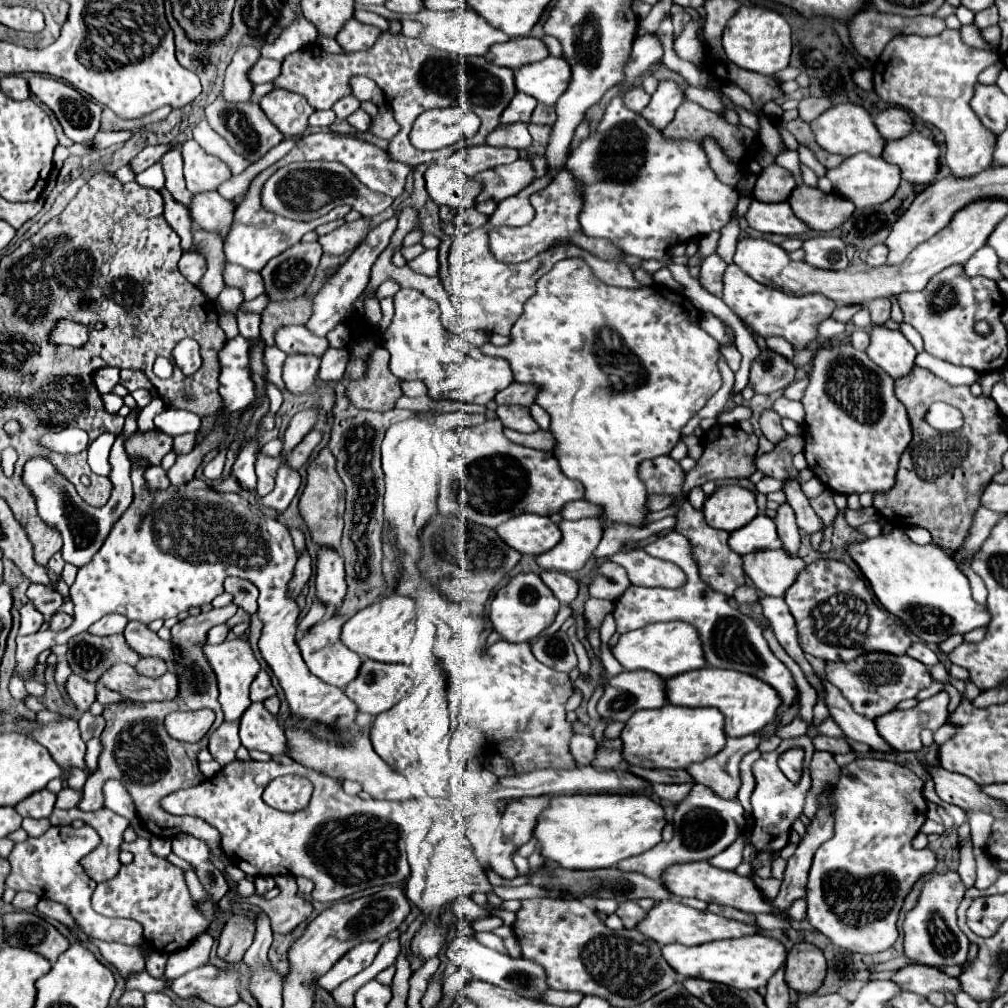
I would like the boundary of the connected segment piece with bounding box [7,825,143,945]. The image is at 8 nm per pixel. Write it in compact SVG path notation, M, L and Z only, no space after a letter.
M71 825L51 827L41 837L29 837L27 841L17 843L9 855L11 873L7 877L7 887L15 891L30 891L37 894L39 898L63 903L87 937L93 937L99 941L117 941L125 945L141 945L143 927L137 921L109 919L109 917L95 913L91 907L91 893L97 883L89 879L85 867L81 867L81 859L89 855L89 851L97 847L97 843L101 843L101 837L89 825L81 829L75 829Z

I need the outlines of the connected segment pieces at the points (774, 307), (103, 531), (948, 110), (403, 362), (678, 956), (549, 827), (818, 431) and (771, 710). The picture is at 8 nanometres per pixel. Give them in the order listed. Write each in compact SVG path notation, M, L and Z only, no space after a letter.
M735 263L727 267L723 275L723 303L733 309L733 313L743 321L743 325L751 331L751 335L767 337L783 337L793 345L795 351L807 349L807 345L817 339L817 327L825 319L831 317L833 309L837 307L831 299L823 295L809 293L809 295L793 295L785 293L767 285L757 283L747 273L743 273Z
M135 407L125 417L125 425L123 427L123 433L117 437L117 441L113 443L113 449L109 454L109 463L111 471L109 479L113 484L109 503L105 507L89 507L81 497L79 493L75 491L73 483L67 481L65 475L59 473L59 469L47 459L47 457L35 457L35 481L33 483L27 483L25 485L31 489L33 497L35 497L35 505L37 505L37 511L41 515L41 519L51 525L55 531L59 531L61 539L63 539L63 559L75 567L83 567L85 563L89 563L89 559L93 559L93 555L101 549L101 543L105 543L109 531L113 529L113 523L117 523L117 519L121 517L121 513L127 511L127 507L131 505L133 501L133 489L131 489L131 479L129 479L129 471L131 471L131 463L129 463L129 457L127 457L127 451L125 451L125 441L133 435L138 429L137 427L137 415L141 411L141 408Z
M945 29L937 37L919 37L919 35L897 35L889 41L881 57L873 65L873 83L875 93L889 105L901 105L907 111L911 111L915 117L923 119L925 123L937 127L945 135L945 161L951 167L951 173L957 177L975 175L993 163L993 147L997 141L997 135L993 135L989 129L983 127L983 123L977 119L973 109L969 107L969 101L973 97L973 85L977 83L979 73L999 61L997 51L983 51L973 49L963 43L961 33L957 29Z
M401 289L395 295L395 317L388 327L383 337L383 346L390 354L389 367L393 375L397 375L401 381L423 381L429 389L431 399L455 399L463 403L477 403L477 405L487 405L501 389L509 387L513 383L511 367L505 359L501 357L489 357L483 355L479 347L471 345L459 335L449 333L441 325L441 311L435 301L427 299L423 293L415 289Z
M749 935L749 937L739 937L739 939L703 943L695 947L665 945L663 957L683 977L701 977L707 981L735 987L735 989L759 989L759 987L765 987L769 977L773 977L775 971L785 965L787 949L783 947L781 941L773 937Z
M555 795L549 807L539 815L535 825L537 851L547 859L565 869L601 869L613 867L621 859L641 855L661 841L661 829L665 825L663 807L645 795Z
M845 341L843 345L831 343L831 349L829 349L829 347L823 347L821 351L817 351L817 355L815 355L815 359L813 359L811 379L809 379L809 385L807 385L807 389L805 389L805 395L803 395L801 403L803 403L803 407L805 407L805 433L803 433L805 449L803 449L803 455L805 455L805 459L807 459L809 469L813 471L813 475L819 477L825 487L829 487L829 489L835 491L835 493L849 495L849 493L865 493L865 491L881 493L881 491L889 491L889 489L895 485L895 475L897 475L897 469L899 469L899 459L901 459L901 453L905 451L905 447L907 447L907 445L911 443L911 439L913 439L913 427L911 427L911 419L909 419L909 413L907 413L905 405L903 405L903 403L897 399L897 395L893 393L893 379L889 379L889 375L885 375L885 371L881 371L881 369L867 357L867 353L853 349L849 341Z
M703 667L697 671L687 671L677 677L665 681L667 703L681 705L681 707L715 707L725 717L725 733L727 737L745 737L763 729L767 723L773 721L779 695L767 683L739 671L729 669L713 669Z

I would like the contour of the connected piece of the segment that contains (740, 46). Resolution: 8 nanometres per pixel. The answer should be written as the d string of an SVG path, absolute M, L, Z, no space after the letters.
M739 7L737 13L729 19L723 31L723 49L729 61L741 69L755 71L761 75L773 75L789 65L791 55L791 27L777 13L763 7Z

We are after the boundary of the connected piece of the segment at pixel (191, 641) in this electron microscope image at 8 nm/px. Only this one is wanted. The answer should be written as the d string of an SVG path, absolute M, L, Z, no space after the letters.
M227 605L221 609L211 609L207 613L199 613L197 617L189 615L187 619L183 619L171 627L171 637L183 651L191 653L205 639L207 631L211 627L227 623L235 613L237 613L237 605Z

